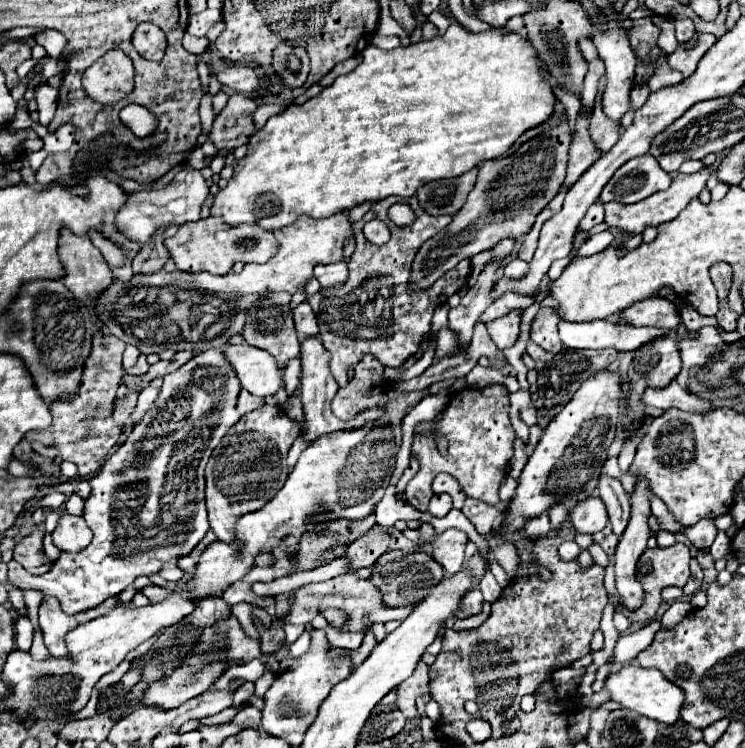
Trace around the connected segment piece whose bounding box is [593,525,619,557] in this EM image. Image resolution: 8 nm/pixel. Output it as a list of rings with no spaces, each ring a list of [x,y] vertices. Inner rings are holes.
[[[607,525],[605,529],[601,529],[599,533],[595,533],[595,535],[593,535],[593,541],[595,541],[597,545],[601,545],[601,547],[603,547],[603,551],[605,551],[609,557],[613,557],[619,537],[611,531],[611,525]]]

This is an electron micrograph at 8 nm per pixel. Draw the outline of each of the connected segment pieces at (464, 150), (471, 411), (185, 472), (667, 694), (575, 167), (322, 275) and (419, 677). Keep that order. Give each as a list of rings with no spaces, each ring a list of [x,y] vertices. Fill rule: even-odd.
[[[452,14],[450,20],[451,25],[447,27],[447,31],[443,35],[437,35],[431,41],[421,41],[421,43],[415,43],[409,47],[397,47],[391,51],[383,51],[375,45],[369,45],[361,53],[363,55],[361,65],[355,67],[351,73],[339,75],[333,81],[333,85],[325,87],[317,97],[307,99],[303,105],[289,105],[283,113],[269,117],[265,127],[251,135],[249,145],[247,145],[247,155],[239,161],[227,187],[223,187],[215,193],[213,203],[211,203],[211,215],[221,217],[227,225],[251,223],[251,225],[259,225],[267,231],[275,231],[285,225],[291,225],[301,215],[321,219],[321,217],[331,217],[341,211],[351,211],[353,207],[357,207],[361,203],[381,201],[389,195],[411,197],[411,195],[415,195],[415,191],[419,187],[427,185],[429,181],[457,177],[457,175],[473,169],[475,165],[479,165],[485,159],[497,159],[497,157],[505,155],[523,131],[547,121],[553,113],[555,95],[553,95],[549,83],[543,81],[543,77],[537,71],[535,49],[531,47],[531,43],[525,37],[521,37],[519,33],[501,33],[501,31],[487,31],[487,33],[479,33],[479,35],[467,33]]]
[[[499,383],[483,389],[465,387],[455,393],[447,409],[435,421],[435,429],[431,433],[413,435],[411,455],[419,461],[419,471],[407,483],[405,501],[419,511],[427,511],[427,503],[433,497],[431,481],[439,473],[449,473],[461,483],[465,495],[495,505],[499,501],[501,479],[507,475],[505,469],[513,457],[515,431],[509,421],[509,407],[509,391]],[[441,437],[445,437],[449,443],[445,455],[441,455],[437,449],[437,441]]]
[[[211,349],[197,353],[177,371],[163,377],[163,387],[159,391],[153,407],[143,415],[143,419],[133,427],[127,441],[103,463],[101,471],[91,479],[91,495],[85,507],[93,507],[95,515],[95,535],[87,549],[79,553],[61,553],[53,563],[49,573],[33,575],[27,573],[15,559],[9,561],[9,581],[19,589],[37,589],[45,595],[57,597],[61,609],[67,615],[91,609],[109,597],[125,591],[135,577],[155,575],[163,565],[175,561],[179,555],[191,553],[191,549],[203,539],[209,529],[205,511],[205,481],[203,469],[211,455],[211,449],[221,441],[221,437],[239,421],[235,401],[239,395],[239,379],[227,361],[223,361],[221,349]]]
[[[625,665],[625,667],[621,667],[621,671],[607,675],[607,679],[603,683],[603,689],[621,707],[631,709],[639,715],[653,717],[655,721],[665,723],[665,725],[673,725],[675,721],[679,721],[679,709],[683,705],[683,691],[679,687],[675,687],[669,679],[665,679],[659,669],[645,669],[645,667],[639,667],[639,665]]]
[[[585,113],[577,115],[573,141],[569,145],[567,177],[563,181],[563,185],[567,185],[567,187],[571,187],[601,157],[601,151],[595,147],[593,139],[589,135],[589,121],[591,121],[591,115],[585,115]]]
[[[341,261],[341,263],[335,263],[335,265],[317,265],[315,277],[321,281],[323,287],[339,285],[347,279],[347,263]]]
[[[419,661],[415,673],[397,687],[397,707],[403,713],[411,715],[417,709],[415,707],[417,697],[427,697],[427,695],[429,695],[429,667],[423,661]]]

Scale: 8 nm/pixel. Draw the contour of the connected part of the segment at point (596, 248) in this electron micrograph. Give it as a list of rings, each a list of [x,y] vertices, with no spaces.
[[[601,231],[601,233],[595,233],[595,235],[591,235],[585,243],[583,243],[583,247],[579,249],[579,257],[589,257],[589,255],[593,255],[593,253],[599,253],[599,251],[603,251],[605,247],[609,247],[611,243],[613,243],[613,235],[609,233],[609,231]]]

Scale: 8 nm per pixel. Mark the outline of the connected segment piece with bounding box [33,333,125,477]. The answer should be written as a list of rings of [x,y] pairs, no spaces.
[[[93,335],[93,349],[87,357],[83,381],[79,387],[79,395],[71,401],[55,401],[51,403],[51,415],[53,423],[45,431],[39,431],[33,435],[35,441],[41,441],[47,447],[57,449],[57,455],[65,461],[77,463],[78,475],[80,477],[91,476],[96,473],[107,457],[107,453],[113,449],[113,445],[119,439],[119,433],[123,425],[107,423],[105,419],[111,417],[111,405],[117,395],[119,383],[125,375],[125,369],[121,365],[123,355],[123,341],[119,341],[115,335]]]

